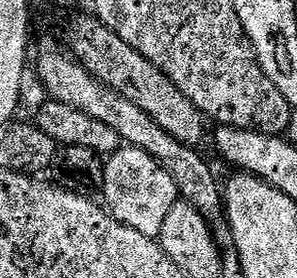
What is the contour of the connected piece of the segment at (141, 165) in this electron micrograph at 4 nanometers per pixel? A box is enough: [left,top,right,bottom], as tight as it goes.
[104,145,179,235]

